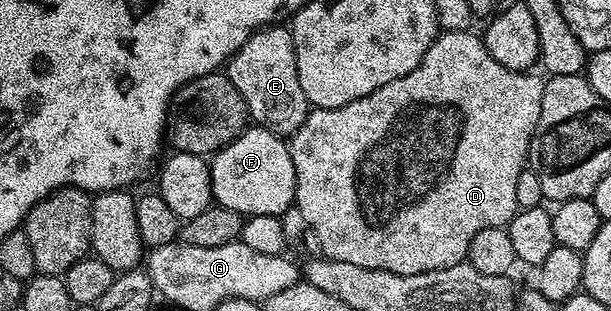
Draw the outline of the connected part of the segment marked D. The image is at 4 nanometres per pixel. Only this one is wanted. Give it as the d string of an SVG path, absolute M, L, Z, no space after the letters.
M441 31L436 41L426 50L422 62L410 74L402 78L394 78L394 82L386 82L386 86L378 86L374 94L366 94L366 98L358 98L346 106L337 108L312 108L308 116L298 126L298 130L290 137L292 161L296 171L295 211L300 211L302 219L308 223L310 231L316 235L325 257L338 262L351 262L354 266L362 266L370 270L386 270L390 274L422 274L430 270L442 270L455 264L467 261L468 247L474 234L487 228L502 228L513 220L518 211L518 174L528 164L528 147L532 141L534 130L538 126L538 114L542 114L542 94L544 80L532 76L531 71L515 72L502 62L494 62L494 58L486 50L483 39L475 36L475 31L446 32Z

